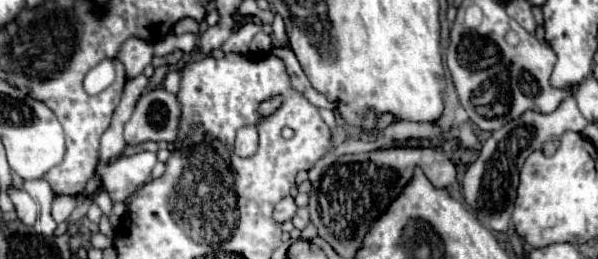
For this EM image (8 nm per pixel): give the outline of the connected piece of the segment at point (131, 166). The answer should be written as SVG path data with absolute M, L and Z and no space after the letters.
M137 153L131 157L121 157L117 163L107 165L101 163L97 167L97 173L101 181L105 183L105 189L113 201L113 211L109 221L117 227L125 215L127 215L127 205L125 201L145 183L151 179L151 169L157 163L155 153Z

